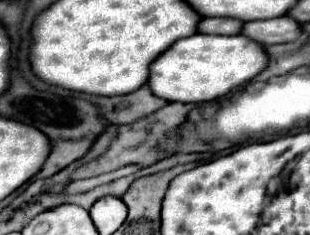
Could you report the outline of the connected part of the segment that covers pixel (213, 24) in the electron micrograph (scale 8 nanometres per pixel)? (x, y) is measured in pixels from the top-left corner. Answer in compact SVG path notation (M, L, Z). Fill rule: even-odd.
M201 19L197 25L197 33L205 35L235 35L239 33L239 23L237 19Z

